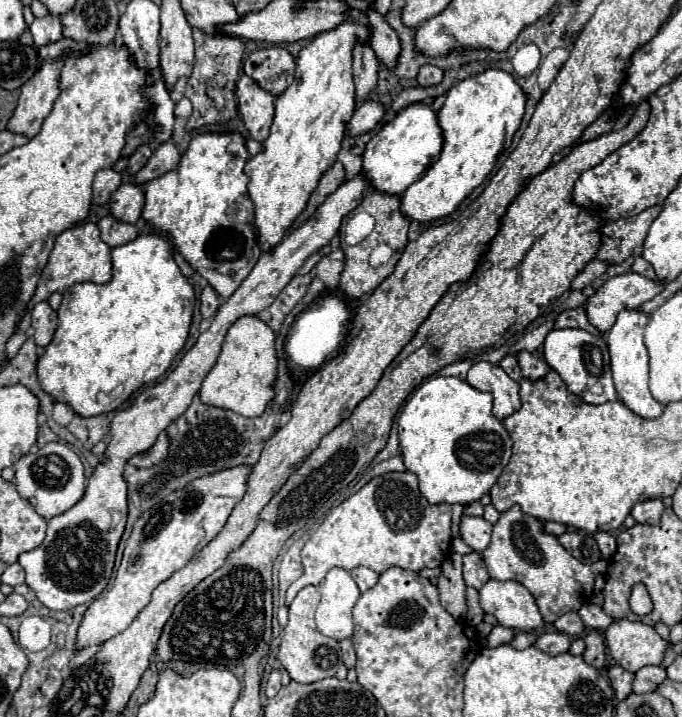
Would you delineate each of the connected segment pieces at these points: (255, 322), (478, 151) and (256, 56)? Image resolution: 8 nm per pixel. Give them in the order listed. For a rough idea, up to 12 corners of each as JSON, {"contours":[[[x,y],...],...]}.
{"contours":[[[238,318],[202,382],[204,404],[262,416],[276,396],[276,336]],[[486,68],[438,112],[438,162],[402,194],[418,222],[450,216],[492,172],[526,94]],[[286,48],[256,50],[244,72],[274,96],[292,84]]]}

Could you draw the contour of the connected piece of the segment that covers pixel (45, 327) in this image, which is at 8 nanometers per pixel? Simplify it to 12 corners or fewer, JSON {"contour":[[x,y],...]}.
{"contour":[[48,302],[32,310],[34,342],[46,348],[56,332],[56,312]]}

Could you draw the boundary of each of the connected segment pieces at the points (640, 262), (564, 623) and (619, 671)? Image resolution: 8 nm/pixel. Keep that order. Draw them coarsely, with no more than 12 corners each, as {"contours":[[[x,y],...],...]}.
{"contours":[[[640,256],[632,270],[650,280],[656,280],[654,268]],[[568,612],[554,622],[564,634],[582,634],[584,622],[578,612]],[[618,664],[608,666],[608,678],[618,700],[632,692],[634,674]]]}

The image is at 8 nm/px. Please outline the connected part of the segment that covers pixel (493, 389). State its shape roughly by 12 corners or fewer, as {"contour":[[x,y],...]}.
{"contour":[[476,362],[466,382],[494,396],[494,416],[520,408],[520,386],[500,366]]}

